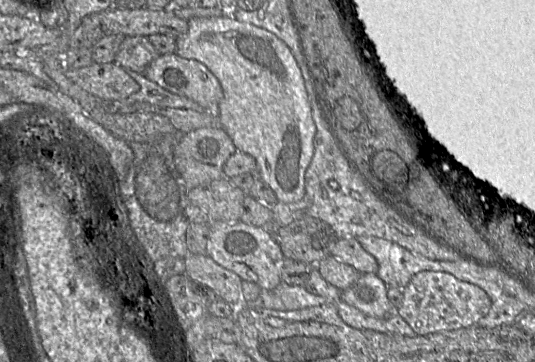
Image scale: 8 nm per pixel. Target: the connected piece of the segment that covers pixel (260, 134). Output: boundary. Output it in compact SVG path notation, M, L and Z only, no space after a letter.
M214 16L214 17L195 17L188 20L188 30L183 35L176 38L175 53L185 59L194 59L204 64L219 80L223 89L223 98L215 109L215 114L220 127L233 140L237 150L253 156L257 162L259 177L274 191L279 202L295 203L302 200L305 196L305 173L314 155L314 136L316 126L312 116L312 109L308 98L304 78L301 69L290 48L280 40L276 35L266 29L252 25L250 23L240 22L232 17Z

